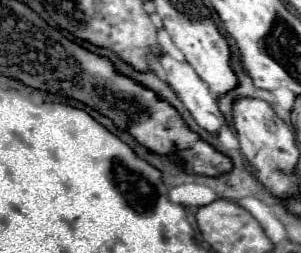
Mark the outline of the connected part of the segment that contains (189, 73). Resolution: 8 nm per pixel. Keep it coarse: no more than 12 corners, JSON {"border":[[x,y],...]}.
{"border":[[168,54],[158,62],[196,124],[218,134],[218,102],[192,66]]}

